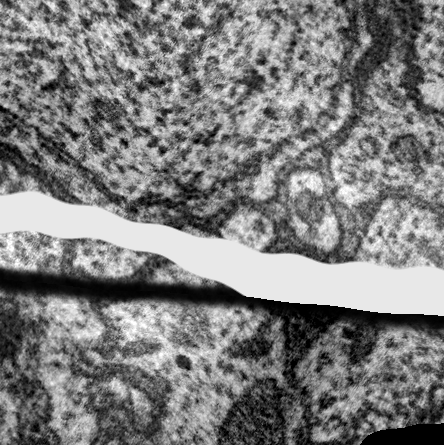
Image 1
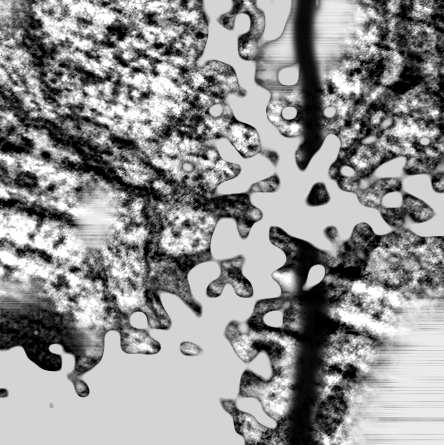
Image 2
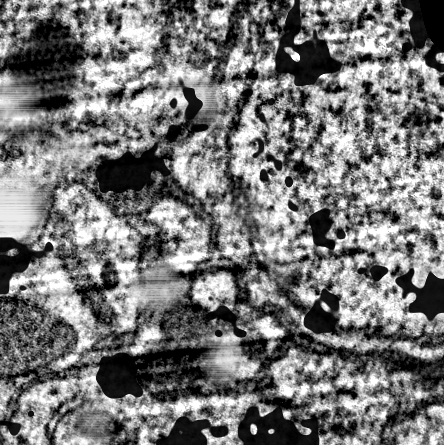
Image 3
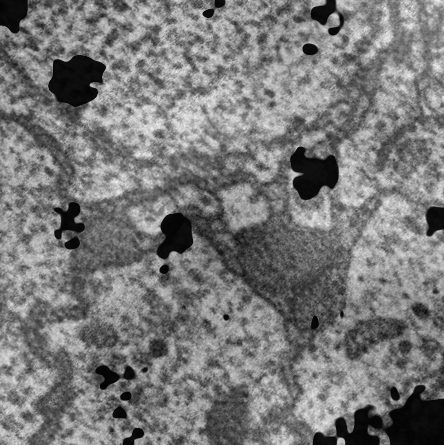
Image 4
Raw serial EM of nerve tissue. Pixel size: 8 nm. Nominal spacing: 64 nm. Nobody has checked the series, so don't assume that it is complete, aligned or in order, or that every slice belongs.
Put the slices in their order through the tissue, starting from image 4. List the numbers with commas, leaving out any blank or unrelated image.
4, 1, 3, 2

